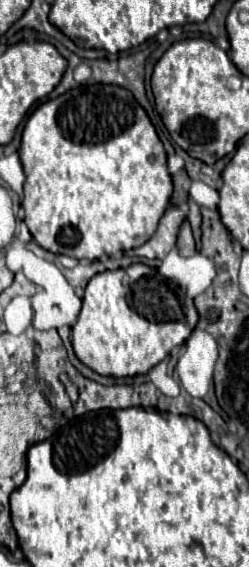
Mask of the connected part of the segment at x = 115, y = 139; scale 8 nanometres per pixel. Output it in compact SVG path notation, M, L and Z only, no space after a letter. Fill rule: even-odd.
M81 85L75 87L55 99L49 99L45 103L41 103L27 119L25 129L23 129L23 139L21 139L21 147L19 147L19 157L25 169L25 195L23 195L23 211L25 211L25 225L31 231L33 239L47 251L57 253L57 255L69 255L75 259L99 259L103 255L113 255L115 251L129 251L135 249L143 243L147 243L153 233L157 231L159 219L163 217L169 201L171 201L171 193L173 193L173 181L167 169L167 153L163 149L163 143L151 123L151 119L147 117L145 109L137 103L137 99L133 97L133 93L129 89L117 87L117 85Z

